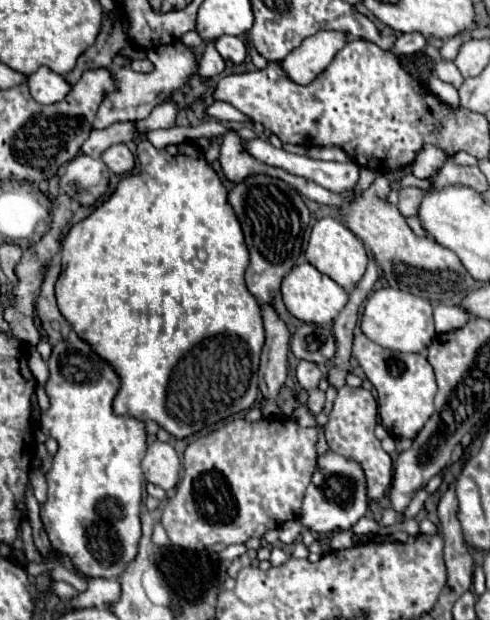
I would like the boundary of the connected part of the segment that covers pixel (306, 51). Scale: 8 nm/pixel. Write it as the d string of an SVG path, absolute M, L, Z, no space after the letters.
M319 31L307 37L283 61L283 69L291 81L307 85L333 61L335 53L347 45L347 35L339 31Z

